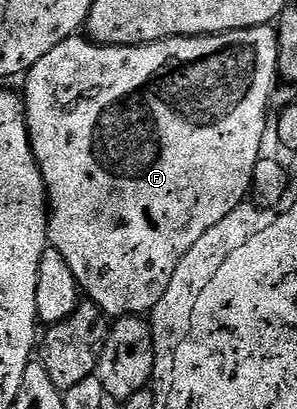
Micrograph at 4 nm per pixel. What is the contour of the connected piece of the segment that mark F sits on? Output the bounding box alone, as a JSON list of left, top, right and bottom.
[23,26,279,317]

